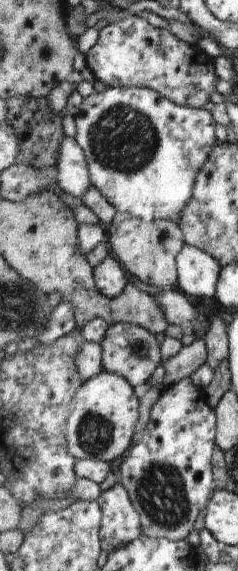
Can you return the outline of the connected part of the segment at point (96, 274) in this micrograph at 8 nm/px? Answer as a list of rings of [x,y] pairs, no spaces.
[[[112,254],[93,268],[93,279],[97,290],[109,299],[119,297],[130,282],[130,276]]]

